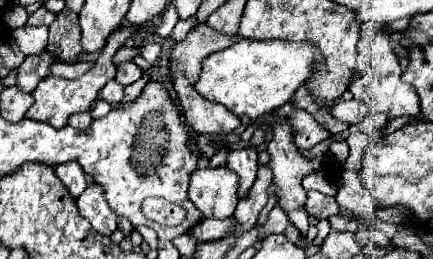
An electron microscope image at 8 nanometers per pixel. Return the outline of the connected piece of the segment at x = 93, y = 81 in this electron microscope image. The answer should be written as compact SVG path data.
M158 17L150 27L142 27L142 31L122 31L122 29L114 31L114 33L110 35L110 39L106 41L106 47L102 49L96 65L94 65L86 75L82 75L80 79L76 79L76 81L58 79L58 77L46 77L46 79L42 79L42 83L38 83L38 87L32 91L34 103L32 103L32 107L26 111L24 117L26 117L26 119L34 119L34 121L44 121L44 123L50 123L52 127L60 129L60 127L64 127L64 125L68 123L68 117L70 117L70 115L82 113L82 111L90 111L92 105L94 105L94 101L98 99L100 89L114 77L116 65L112 63L112 55L124 45L126 39L134 37L136 33L140 33L140 35L156 35L154 31L156 31L158 23L160 23L160 17Z

